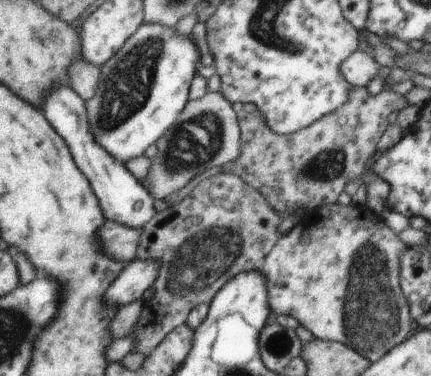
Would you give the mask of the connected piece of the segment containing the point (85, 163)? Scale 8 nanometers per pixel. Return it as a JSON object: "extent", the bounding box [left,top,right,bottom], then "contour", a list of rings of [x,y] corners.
{"extent":[44,86,159,226],"contour":[[[70,86],[57,87],[60,89],[56,89],[56,93],[48,97],[48,105],[44,105],[46,113],[48,117],[52,117],[56,129],[60,129],[64,137],[68,137],[68,145],[72,145],[72,153],[76,153],[78,165],[84,169],[84,173],[88,173],[88,179],[94,183],[98,197],[104,201],[104,211],[108,213],[108,219],[129,226],[146,226],[159,214],[156,211],[155,197],[124,162],[99,144],[96,134],[92,131],[87,102]]]}

